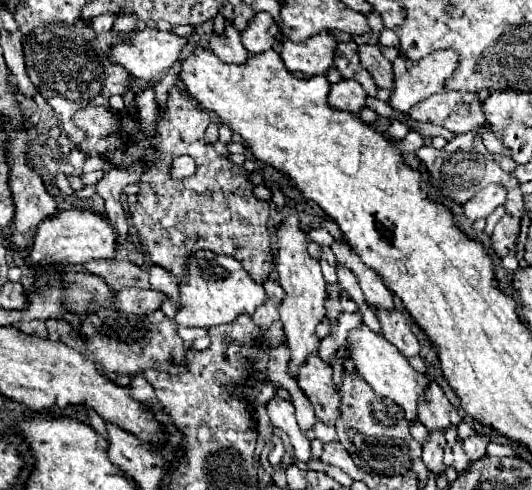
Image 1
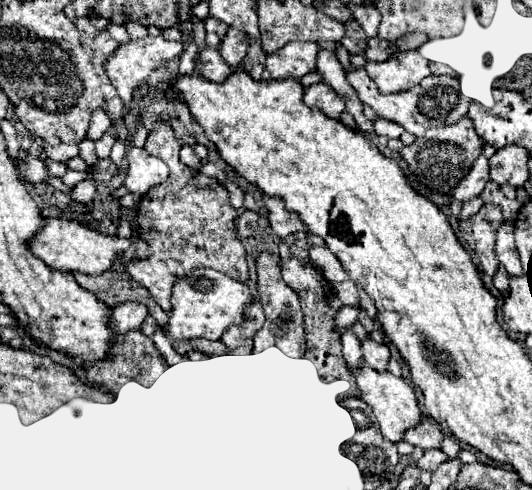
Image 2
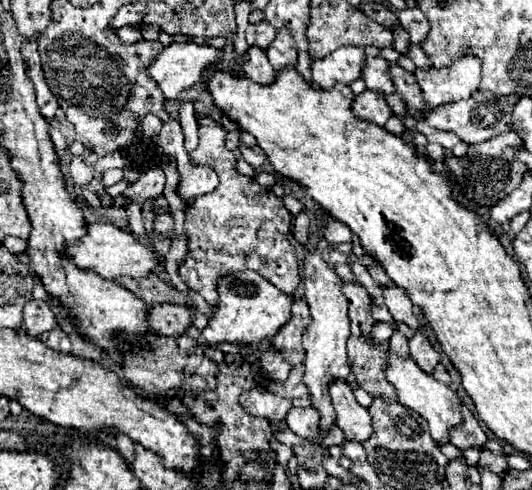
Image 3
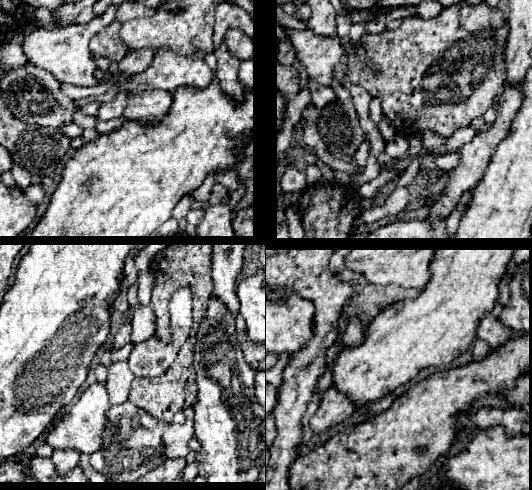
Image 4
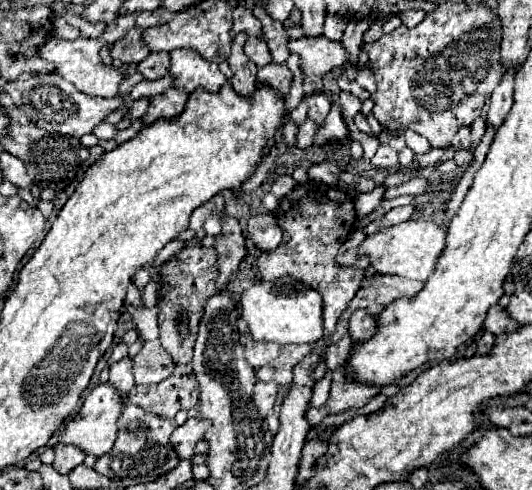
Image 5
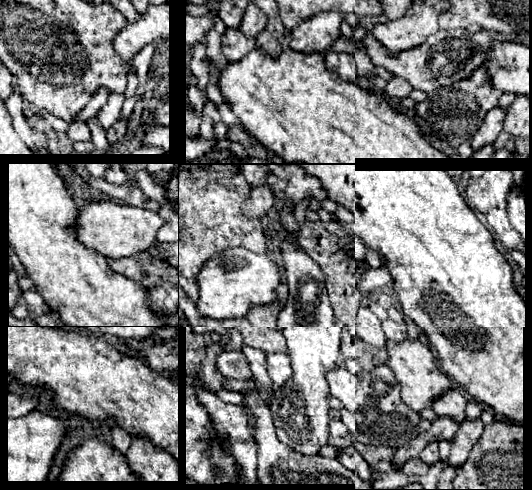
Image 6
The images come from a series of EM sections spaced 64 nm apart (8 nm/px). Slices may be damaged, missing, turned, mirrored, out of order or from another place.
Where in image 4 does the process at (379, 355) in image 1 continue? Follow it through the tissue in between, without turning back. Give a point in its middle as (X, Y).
(81, 429)

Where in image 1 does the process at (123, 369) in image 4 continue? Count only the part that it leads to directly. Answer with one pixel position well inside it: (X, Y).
(396, 329)

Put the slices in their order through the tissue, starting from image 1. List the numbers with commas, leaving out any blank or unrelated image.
1, 3, 2, 6, 5, 4

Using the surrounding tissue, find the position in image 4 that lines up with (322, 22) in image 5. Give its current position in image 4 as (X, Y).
(333, 14)

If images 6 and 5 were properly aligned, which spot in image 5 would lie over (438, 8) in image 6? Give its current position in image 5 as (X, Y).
(64, 54)

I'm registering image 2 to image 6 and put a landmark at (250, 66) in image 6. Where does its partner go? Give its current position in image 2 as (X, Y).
(232, 94)

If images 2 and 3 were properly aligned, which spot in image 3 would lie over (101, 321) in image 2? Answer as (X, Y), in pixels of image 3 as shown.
(152, 329)

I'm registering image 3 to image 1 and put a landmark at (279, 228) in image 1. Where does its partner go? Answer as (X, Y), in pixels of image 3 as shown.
(300, 239)

